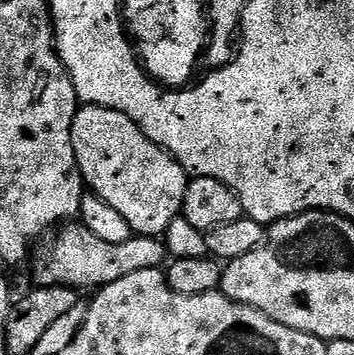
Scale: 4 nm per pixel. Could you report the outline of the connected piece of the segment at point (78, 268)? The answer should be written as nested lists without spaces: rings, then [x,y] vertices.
[[[82,224],[64,225],[55,236],[55,243],[35,266],[34,281],[41,286],[102,288],[121,280],[121,276],[129,276],[129,272],[158,270],[169,258],[167,247],[159,238],[132,236],[125,240],[125,244],[105,244],[105,240],[97,240],[97,236],[93,236],[93,232],[86,230]]]

